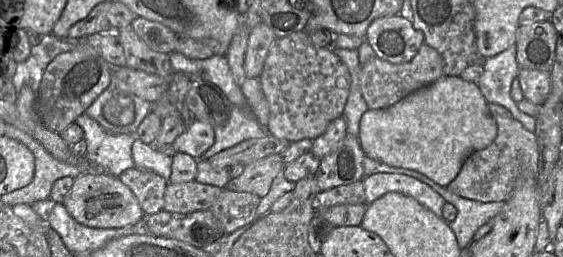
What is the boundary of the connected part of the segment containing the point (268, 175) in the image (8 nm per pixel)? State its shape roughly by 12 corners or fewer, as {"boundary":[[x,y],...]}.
{"boundary":[[279,154],[247,166],[226,189],[262,198],[285,163]]}

